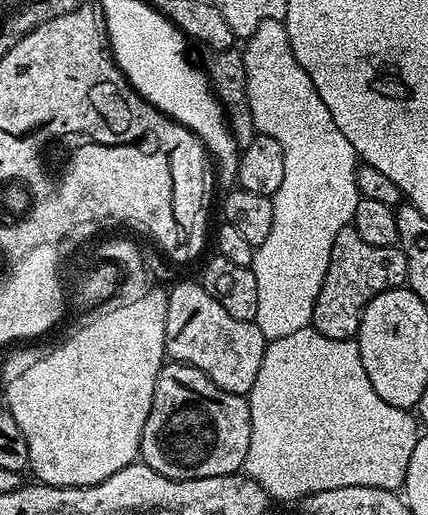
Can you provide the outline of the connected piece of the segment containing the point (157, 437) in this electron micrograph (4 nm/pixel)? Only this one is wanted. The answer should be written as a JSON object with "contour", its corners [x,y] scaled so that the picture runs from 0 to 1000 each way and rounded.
{"contour":[[[390,699],[364,736],[327,887],[355,915],[404,934],[535,926],[572,905],[586,845],[584,783],[568,765],[505,751],[458,713]]]}

